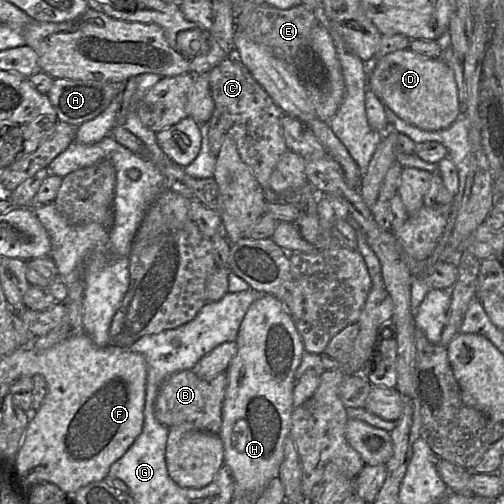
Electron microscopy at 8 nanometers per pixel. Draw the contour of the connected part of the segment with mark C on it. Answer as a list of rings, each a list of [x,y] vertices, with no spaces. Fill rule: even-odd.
[[[236,56],[226,58],[210,71],[209,84],[215,109],[226,118],[226,134],[234,139],[241,159],[248,165],[260,186],[263,189],[268,188],[269,178],[280,156],[288,150],[281,127],[284,112]]]

